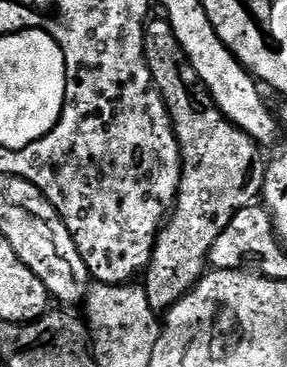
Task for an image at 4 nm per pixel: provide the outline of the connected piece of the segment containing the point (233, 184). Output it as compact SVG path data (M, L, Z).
M165 18L151 19L144 34L144 54L148 62L148 70L154 79L154 88L162 95L164 106L174 124L174 133L182 155L182 177L178 186L178 196L174 199L174 207L166 217L166 223L158 231L154 240L154 249L144 273L144 287L148 294L148 302L154 307L155 313L165 313L180 298L188 295L199 280L208 271L208 259L216 238L224 234L228 222L236 218L240 210L251 207L259 199L262 191L263 165L254 164L258 160L259 145L253 138L237 128L216 106L208 90L200 82L196 70L188 62L180 42L176 42L176 34L172 34L170 21Z

